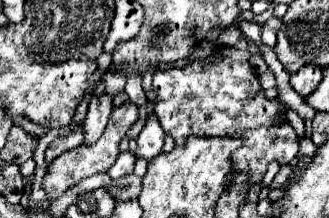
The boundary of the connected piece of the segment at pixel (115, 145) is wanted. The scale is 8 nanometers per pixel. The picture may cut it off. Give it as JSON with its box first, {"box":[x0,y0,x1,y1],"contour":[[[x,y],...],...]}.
{"box":[42,101,138,201],"contour":[[[126,101],[124,107],[114,107],[112,109],[108,125],[106,125],[104,133],[100,135],[100,139],[94,145],[80,145],[76,149],[70,149],[70,151],[62,153],[60,157],[56,157],[48,165],[48,173],[46,173],[44,183],[42,183],[42,189],[48,193],[48,201],[54,201],[58,195],[62,195],[66,189],[72,189],[74,185],[78,185],[86,177],[92,177],[96,173],[106,173],[114,165],[114,161],[120,153],[120,141],[124,139],[126,131],[136,123],[136,119],[138,119],[138,107],[130,105],[130,101]]]}

